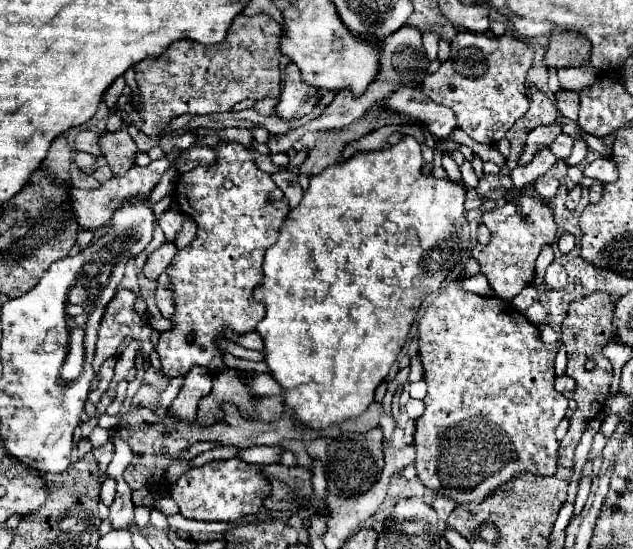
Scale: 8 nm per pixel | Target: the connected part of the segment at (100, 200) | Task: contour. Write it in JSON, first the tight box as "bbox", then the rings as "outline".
{"bbox":[68,149,178,229],"outline":[[[178,149],[176,151],[170,151],[166,153],[162,159],[156,159],[152,161],[150,165],[146,167],[140,167],[140,165],[134,165],[124,177],[112,177],[110,181],[106,181],[104,185],[100,185],[98,189],[92,189],[92,191],[84,191],[84,189],[76,189],[76,187],[70,187],[68,189],[68,195],[70,195],[70,205],[72,205],[72,215],[76,217],[76,223],[82,227],[82,229],[96,229],[96,227],[102,227],[106,225],[110,219],[112,219],[112,213],[128,199],[128,197],[134,197],[134,195],[148,195],[154,185],[160,181],[162,173],[174,163],[174,159],[178,157]]]}

